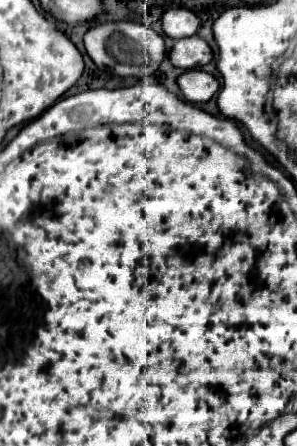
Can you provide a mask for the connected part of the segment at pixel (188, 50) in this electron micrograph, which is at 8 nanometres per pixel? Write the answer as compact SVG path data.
M192 35L192 37L176 41L176 45L170 53L170 61L182 69L202 67L212 61L212 49L202 37Z

